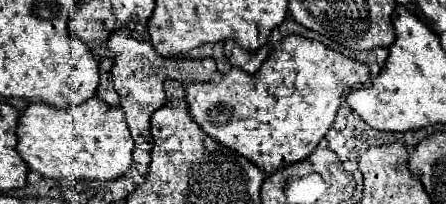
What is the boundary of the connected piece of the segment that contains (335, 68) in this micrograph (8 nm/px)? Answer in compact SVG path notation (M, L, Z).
M288 35L280 41L276 49L272 49L270 59L266 59L256 73L246 73L240 67L232 67L220 77L220 81L188 83L186 103L194 121L212 139L232 151L238 151L240 155L256 163L262 171L274 173L290 163L306 159L316 149L320 139L328 133L328 127L334 123L342 93L354 87L368 85L368 77L370 69L364 63L338 53L316 39Z

